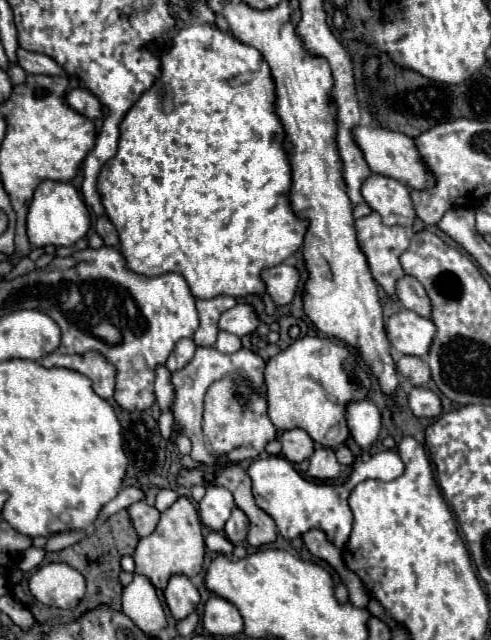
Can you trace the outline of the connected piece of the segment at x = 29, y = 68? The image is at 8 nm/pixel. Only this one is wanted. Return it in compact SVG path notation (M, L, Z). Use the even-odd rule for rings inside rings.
M17 48L17 64L27 74L63 74L63 68L45 54Z

